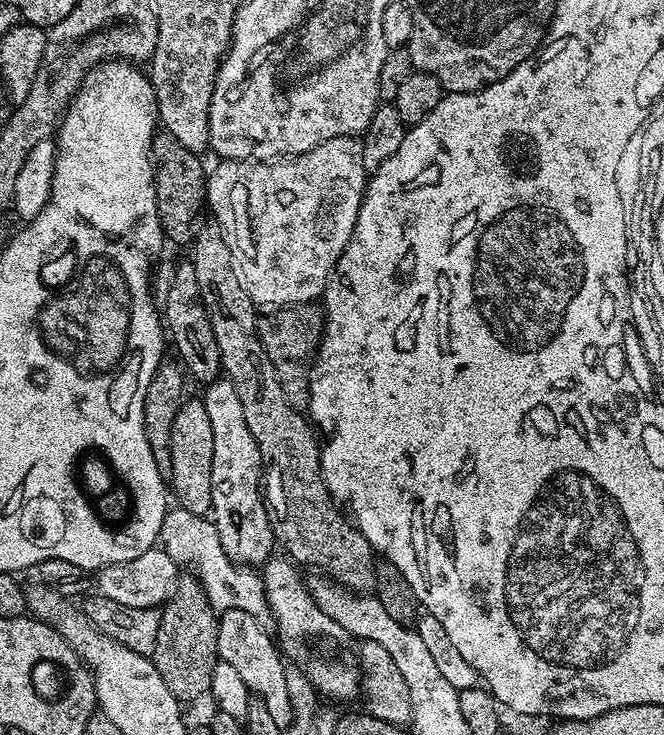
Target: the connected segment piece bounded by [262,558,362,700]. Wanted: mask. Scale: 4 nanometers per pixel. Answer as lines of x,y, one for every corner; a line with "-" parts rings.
269,559
262,568
262,596
272,607
276,619
274,636
285,657
288,656
304,671
304,676
324,696
332,700
352,700
361,695
360,657
354,647
354,637
334,618
322,614
307,585
296,574
297,565
291,559

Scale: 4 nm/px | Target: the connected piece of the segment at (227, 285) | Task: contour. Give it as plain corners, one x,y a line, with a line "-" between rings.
209,222
205,228
203,225
197,231
190,251
192,251
190,262
194,266
194,278
198,278
198,290
202,294
204,309
210,318
210,327
214,329
214,339
218,342
223,375
234,386
242,402
246,426
250,426
250,434
254,434
254,442
258,442
258,450
264,463
262,473
264,502
268,505
268,517
275,543
279,547
281,544
289,552
285,553
297,565
305,564
308,568
317,568
320,571
317,573
336,581
350,592
364,594
375,589
377,561
374,559
370,542
366,542
366,538
356,528
355,523
346,518
345,513
337,507
328,494
328,487
324,485
320,473
320,444
317,433
309,417
303,411
293,408
288,402
288,394
284,391
280,376
270,362
256,329
257,305
252,303
244,288
244,282
240,279
239,271
230,254
230,246
220,225
215,222

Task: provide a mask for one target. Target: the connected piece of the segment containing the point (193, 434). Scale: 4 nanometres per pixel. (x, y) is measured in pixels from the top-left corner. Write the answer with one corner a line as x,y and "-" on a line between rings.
187,399
178,410
171,427
172,496
177,507
190,511
195,516
205,517
212,508
210,471
213,470
214,434
210,418
201,399

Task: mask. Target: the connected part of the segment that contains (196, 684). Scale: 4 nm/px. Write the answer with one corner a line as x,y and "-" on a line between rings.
181,575
176,581
176,592
168,597
160,614
158,639
150,659
162,674
162,682
170,686
181,702
207,697
212,687
212,671
218,662
218,612
206,598
204,587
195,575

